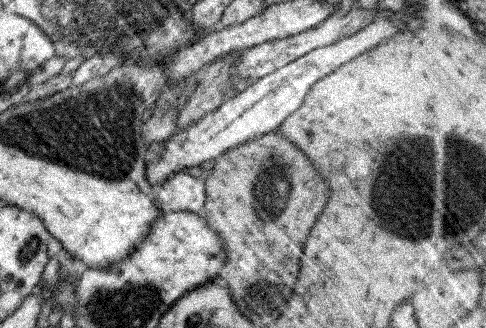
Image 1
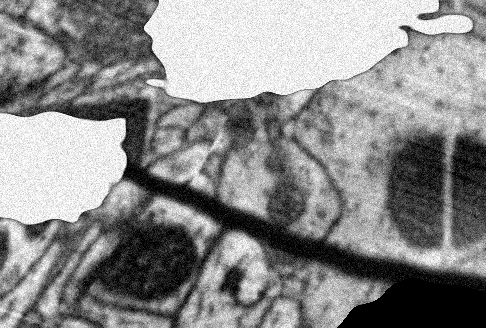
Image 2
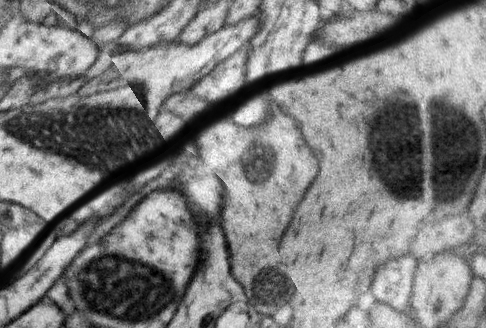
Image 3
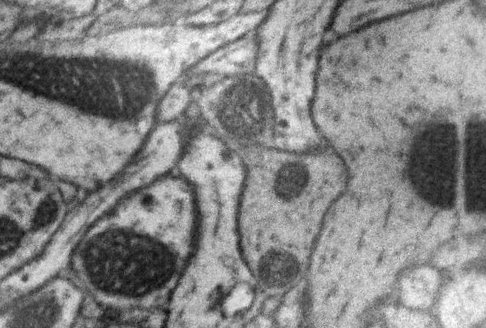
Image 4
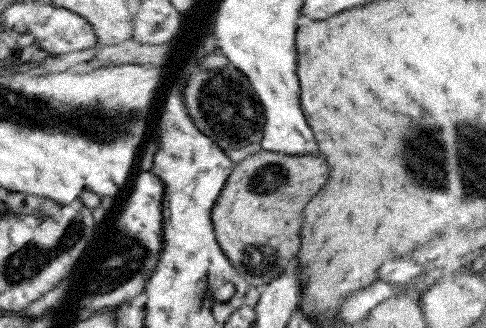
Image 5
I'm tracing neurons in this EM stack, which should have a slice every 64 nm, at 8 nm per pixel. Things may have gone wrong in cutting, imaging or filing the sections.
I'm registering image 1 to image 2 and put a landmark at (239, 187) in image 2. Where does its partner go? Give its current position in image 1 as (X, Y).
(225, 189)

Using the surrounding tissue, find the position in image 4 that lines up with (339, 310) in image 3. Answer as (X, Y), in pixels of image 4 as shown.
(368, 322)

